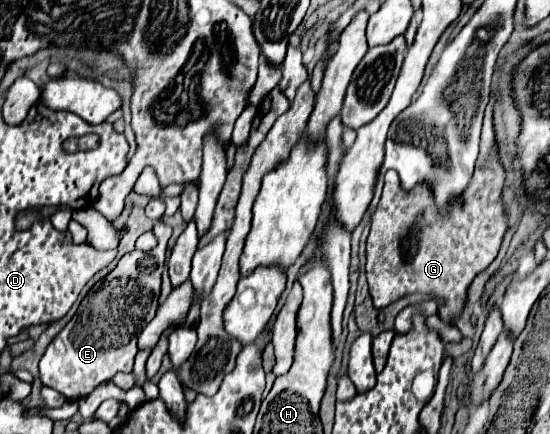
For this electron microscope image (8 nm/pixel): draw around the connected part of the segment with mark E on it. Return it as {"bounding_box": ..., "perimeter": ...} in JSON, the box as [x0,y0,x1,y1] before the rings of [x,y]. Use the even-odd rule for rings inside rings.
{"bounding_box":[40,223,172,401],"perimeter":[[[156,223],[154,235],[158,245],[148,253],[126,253],[106,275],[106,279],[90,289],[76,315],[46,347],[46,353],[40,359],[40,381],[70,401],[86,397],[100,383],[110,381],[118,371],[132,371],[134,357],[138,353],[136,339],[154,319],[158,307],[160,277],[164,271],[166,243],[172,235],[172,227],[166,223]]]}

